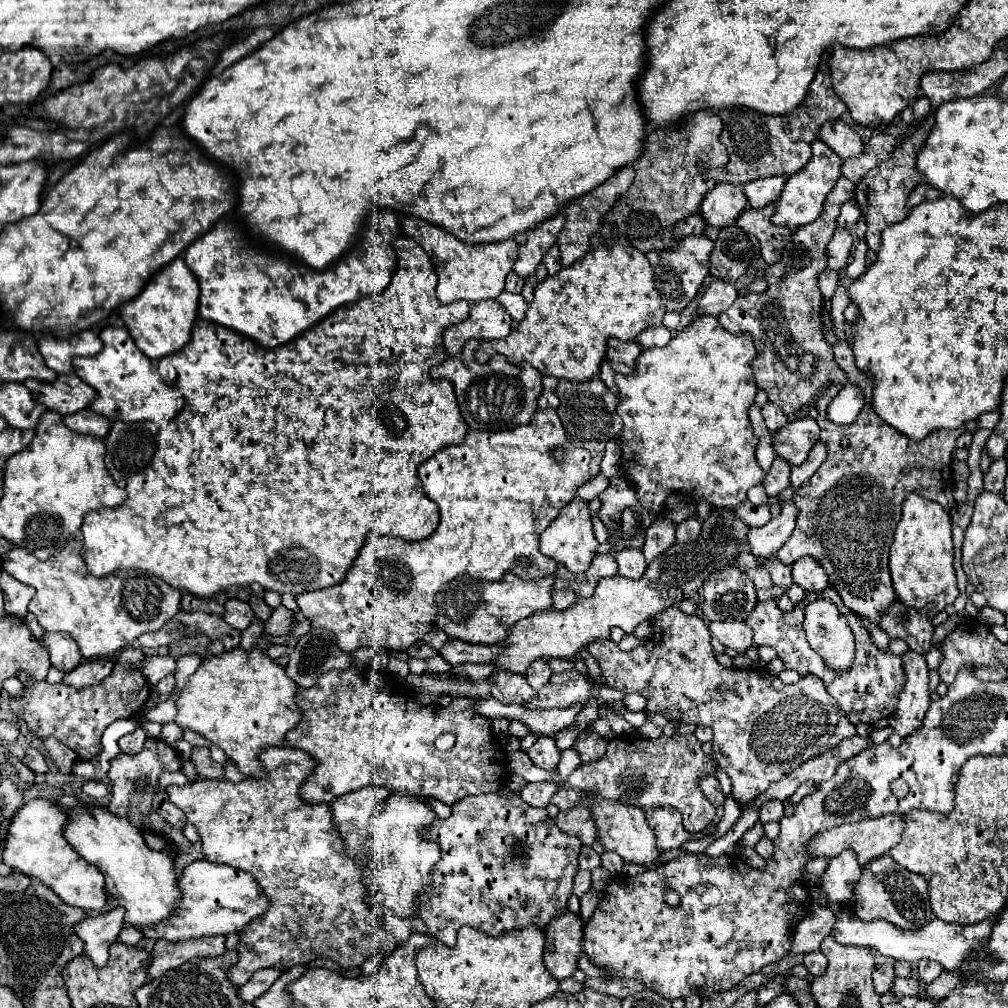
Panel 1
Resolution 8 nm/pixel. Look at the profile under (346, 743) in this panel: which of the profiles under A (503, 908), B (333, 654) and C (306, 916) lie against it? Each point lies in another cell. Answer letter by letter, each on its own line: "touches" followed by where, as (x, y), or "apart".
A: touches (473, 795)
B: touches (322, 674)
C: touches (306, 776)

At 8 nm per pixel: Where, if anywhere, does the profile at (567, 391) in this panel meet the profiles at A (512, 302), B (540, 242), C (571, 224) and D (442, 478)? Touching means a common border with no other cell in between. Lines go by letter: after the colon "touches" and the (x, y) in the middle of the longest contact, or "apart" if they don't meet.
A: apart
B: apart
C: apart
D: touches (573, 443)

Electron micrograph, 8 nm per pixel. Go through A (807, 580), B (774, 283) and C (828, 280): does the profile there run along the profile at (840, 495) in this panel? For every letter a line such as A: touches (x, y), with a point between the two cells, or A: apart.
A: touches (817, 562)
B: touches (838, 364)
C: touches (834, 290)

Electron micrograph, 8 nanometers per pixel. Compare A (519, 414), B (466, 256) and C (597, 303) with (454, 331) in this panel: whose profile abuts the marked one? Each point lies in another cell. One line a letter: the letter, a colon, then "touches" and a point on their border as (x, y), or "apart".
A: touches (463, 347)
B: touches (483, 300)
C: touches (498, 338)

